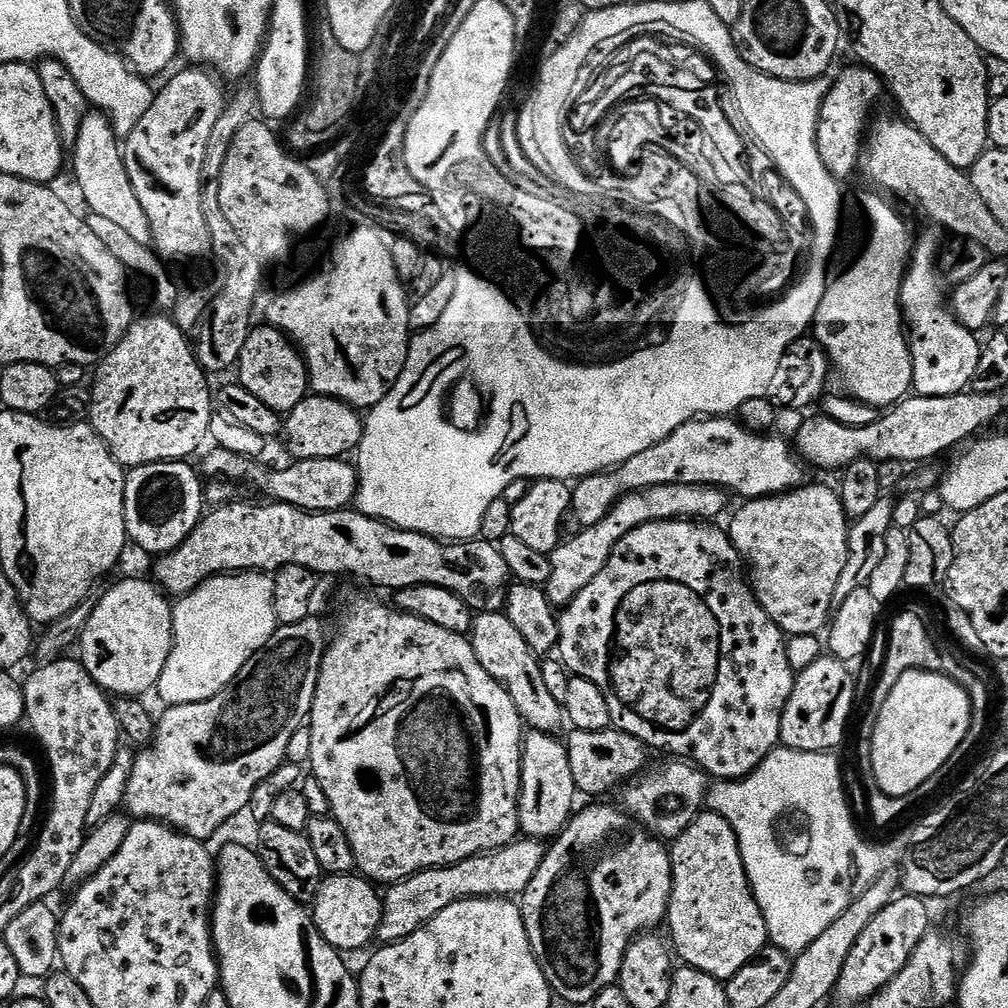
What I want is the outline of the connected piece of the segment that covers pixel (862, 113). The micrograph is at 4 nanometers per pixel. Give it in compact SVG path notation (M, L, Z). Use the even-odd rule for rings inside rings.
M855 67L846 69L840 77L832 80L832 89L826 94L820 107L816 131L818 154L822 154L826 170L830 170L830 174L841 182L847 181L847 176L852 176L855 172L857 175L862 164L866 133L873 119L872 111L875 110L876 103L886 96L884 81L871 68Z

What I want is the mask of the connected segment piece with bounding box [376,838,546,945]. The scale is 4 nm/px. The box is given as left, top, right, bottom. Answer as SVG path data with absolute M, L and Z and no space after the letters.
M517 838L495 852L483 852L481 856L471 856L445 868L423 868L413 876L397 880L383 893L384 909L376 940L386 945L410 938L410 934L430 922L430 918L442 914L446 906L459 900L478 896L519 897L530 886L534 874L538 874L538 866L542 866L545 851L545 845L539 840Z

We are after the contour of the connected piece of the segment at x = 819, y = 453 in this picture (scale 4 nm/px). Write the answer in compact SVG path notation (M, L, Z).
M965 390L953 396L912 394L887 409L870 426L857 428L842 426L834 422L834 418L817 414L797 430L794 448L805 461L813 460L820 468L843 470L859 460L900 460L906 465L915 466L919 460L932 460L951 448L959 449L965 442L983 433L980 431L1004 410L1000 399L997 394L975 390Z

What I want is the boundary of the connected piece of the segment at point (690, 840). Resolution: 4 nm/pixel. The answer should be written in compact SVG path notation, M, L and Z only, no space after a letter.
M704 810L676 837L670 851L672 897L666 928L672 931L675 955L679 959L681 956L687 967L702 970L718 981L732 980L770 944L766 918L762 918L762 910L752 893L738 838L726 818Z

